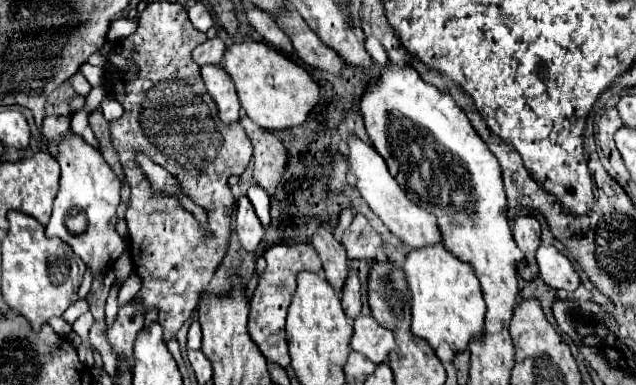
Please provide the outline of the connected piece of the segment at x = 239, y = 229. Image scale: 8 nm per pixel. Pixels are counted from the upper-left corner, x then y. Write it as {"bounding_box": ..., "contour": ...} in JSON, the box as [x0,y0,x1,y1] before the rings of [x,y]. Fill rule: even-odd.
{"bounding_box":[235,197,263,253],"contour":[[[247,197],[237,199],[237,213],[235,213],[235,233],[239,237],[239,243],[245,251],[253,253],[257,251],[257,245],[263,237],[263,227],[249,203]]]}

